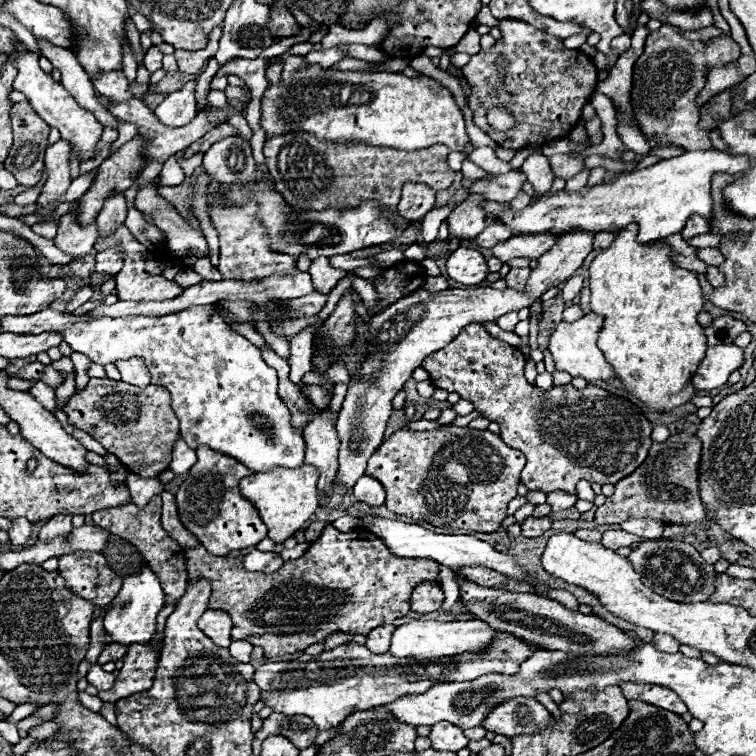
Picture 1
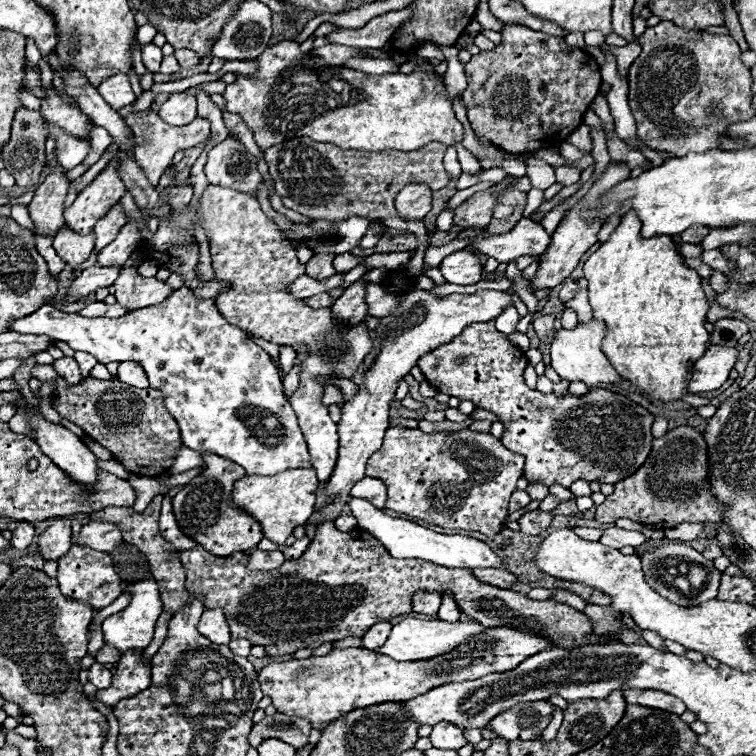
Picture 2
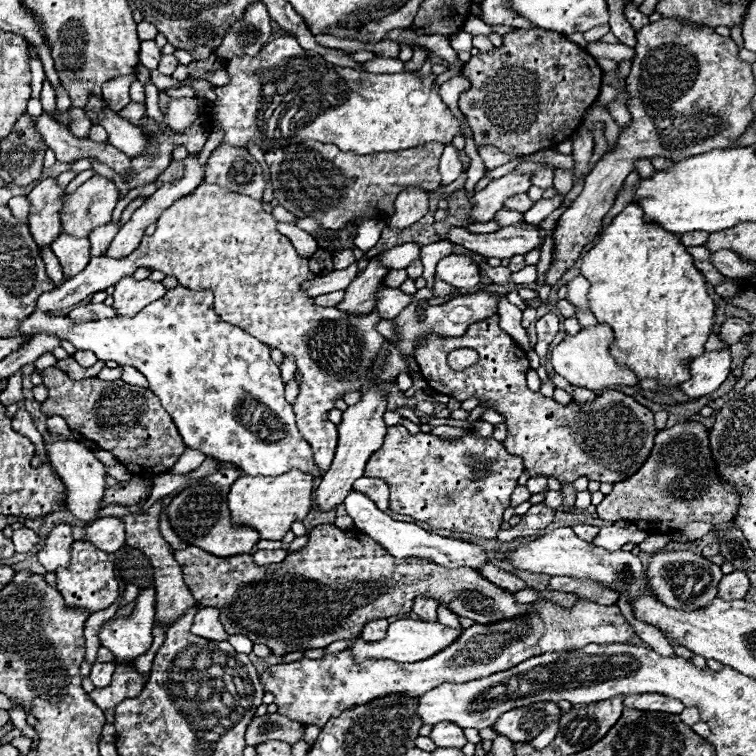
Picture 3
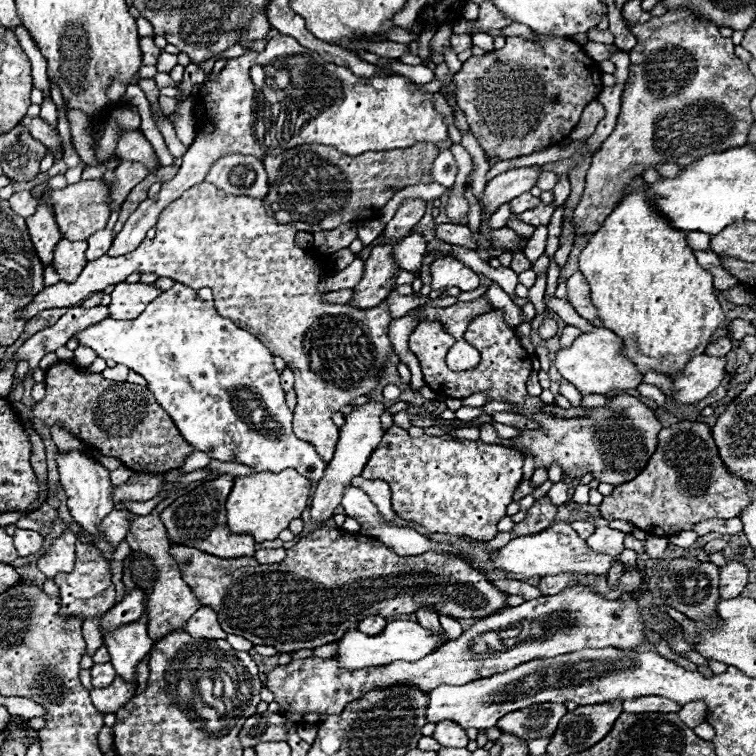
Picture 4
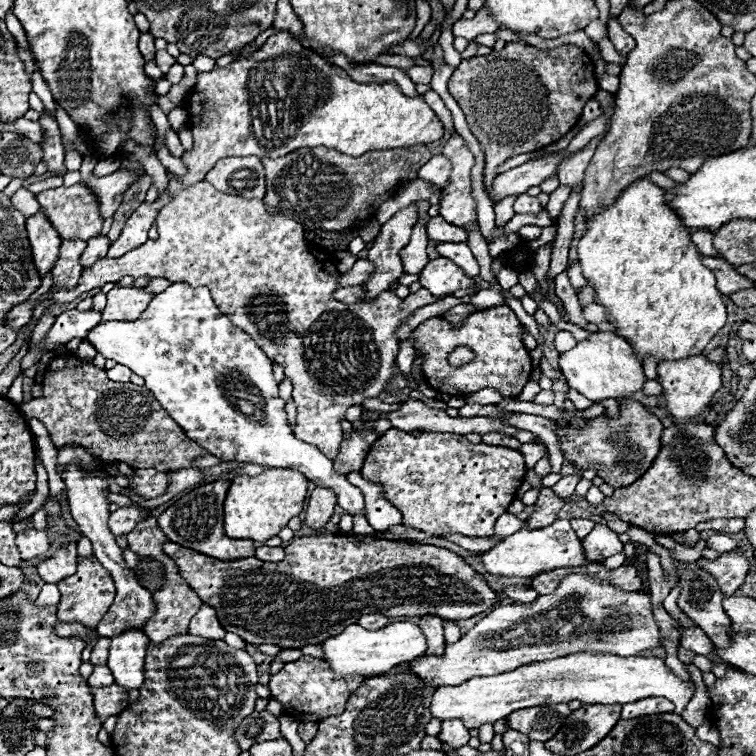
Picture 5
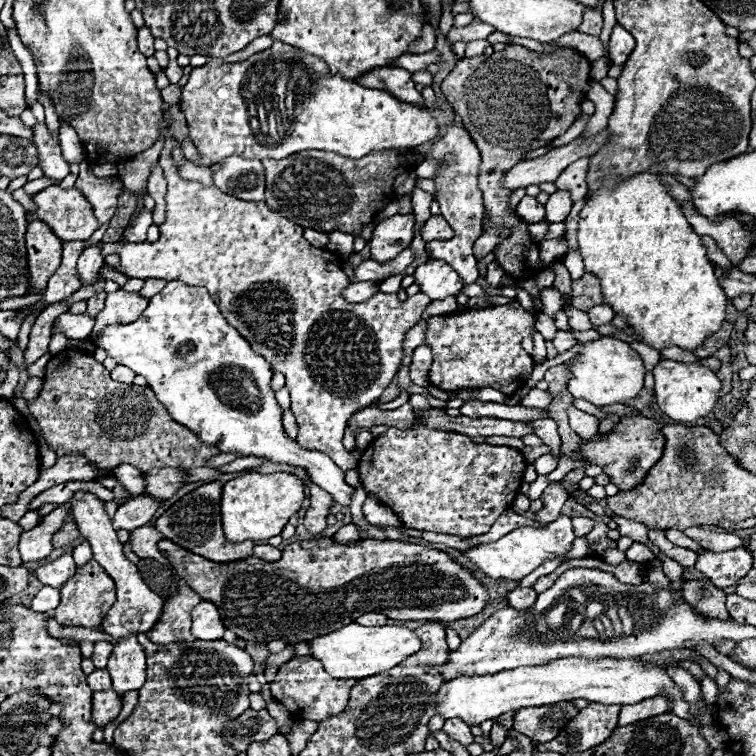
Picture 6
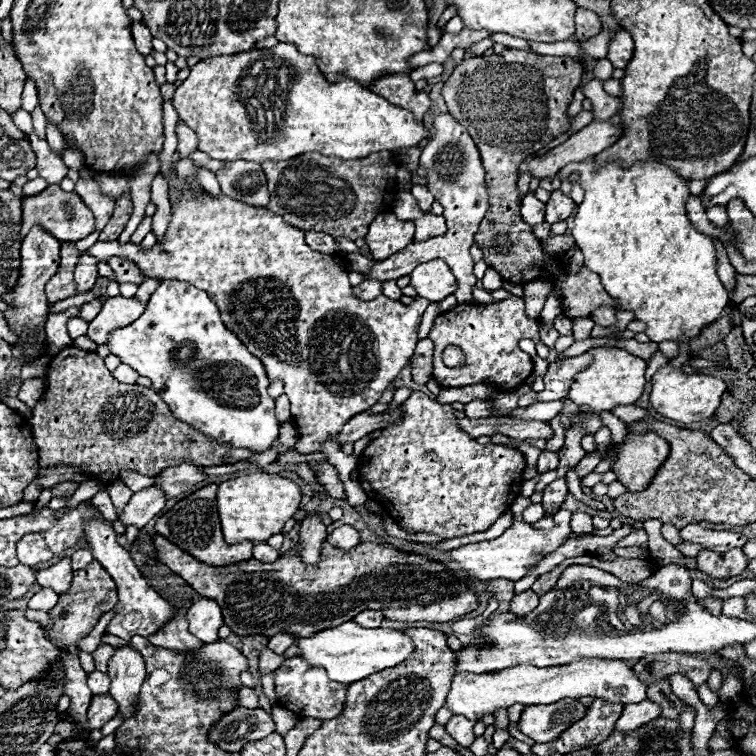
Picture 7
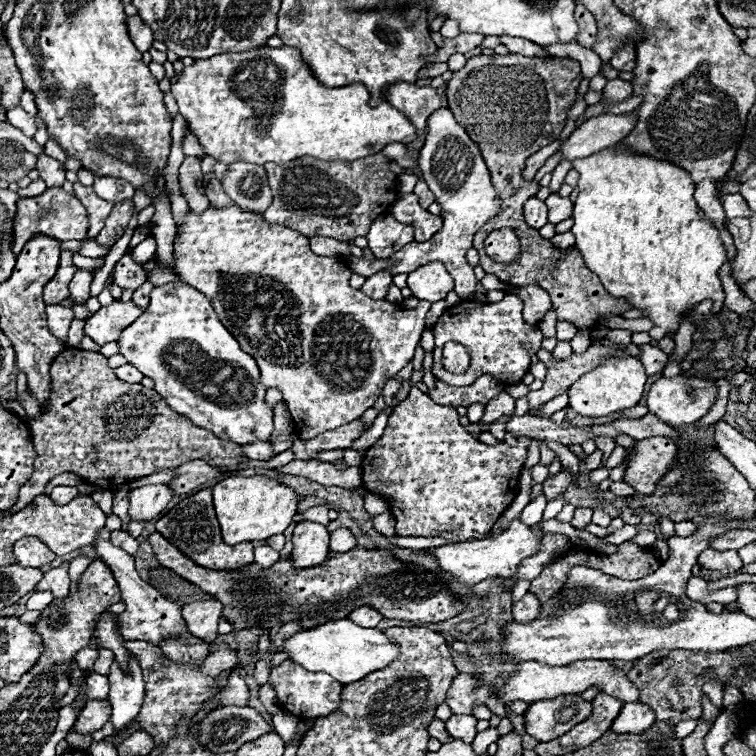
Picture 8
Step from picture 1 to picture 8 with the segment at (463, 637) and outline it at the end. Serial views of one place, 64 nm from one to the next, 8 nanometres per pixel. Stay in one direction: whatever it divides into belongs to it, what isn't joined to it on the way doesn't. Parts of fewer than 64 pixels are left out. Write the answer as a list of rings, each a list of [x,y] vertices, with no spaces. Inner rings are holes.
[[[348,618],[326,622],[312,630],[296,632],[292,638],[286,640],[284,652],[288,652],[290,660],[302,664],[306,670],[328,672],[334,680],[338,680],[342,684],[356,682],[364,676],[368,676],[370,672],[376,672],[376,670],[392,664],[392,660],[396,660],[396,656],[400,656],[396,642],[390,640],[386,636],[386,632],[376,630],[376,628],[362,628]]]

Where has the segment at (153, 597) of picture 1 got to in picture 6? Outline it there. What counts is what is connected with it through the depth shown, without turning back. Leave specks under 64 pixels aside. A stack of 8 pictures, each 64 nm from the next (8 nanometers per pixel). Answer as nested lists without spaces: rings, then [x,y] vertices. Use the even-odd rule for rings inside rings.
[[[136,636],[116,640],[106,670],[112,676],[112,686],[116,692],[126,694],[128,690],[142,688],[146,680],[146,660],[144,648]]]

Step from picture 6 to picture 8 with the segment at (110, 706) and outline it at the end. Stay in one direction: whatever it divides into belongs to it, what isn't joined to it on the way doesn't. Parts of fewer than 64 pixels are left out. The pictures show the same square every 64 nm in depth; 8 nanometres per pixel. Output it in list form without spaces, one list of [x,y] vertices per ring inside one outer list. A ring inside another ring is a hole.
[[[88,700],[80,712],[80,718],[74,724],[74,730],[82,734],[94,734],[110,720],[108,700]]]

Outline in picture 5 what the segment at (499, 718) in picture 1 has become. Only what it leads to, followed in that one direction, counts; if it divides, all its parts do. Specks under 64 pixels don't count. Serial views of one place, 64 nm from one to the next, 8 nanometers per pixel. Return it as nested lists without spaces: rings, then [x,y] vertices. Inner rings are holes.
[[[544,704],[544,708],[524,708],[522,712],[512,712],[506,716],[506,724],[510,730],[526,734],[530,740],[546,742],[558,732],[562,720],[570,712],[568,704]]]

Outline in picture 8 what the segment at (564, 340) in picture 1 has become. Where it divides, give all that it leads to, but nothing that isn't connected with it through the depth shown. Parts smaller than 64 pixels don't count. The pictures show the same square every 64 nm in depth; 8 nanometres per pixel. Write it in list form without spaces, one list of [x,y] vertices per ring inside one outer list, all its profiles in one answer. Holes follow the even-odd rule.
[[[608,356],[598,364],[598,368],[594,368],[592,372],[586,372],[570,386],[568,390],[570,406],[582,416],[608,416],[612,412],[632,408],[638,404],[638,400],[644,394],[646,378],[648,376],[644,374],[644,364],[638,358]]]

